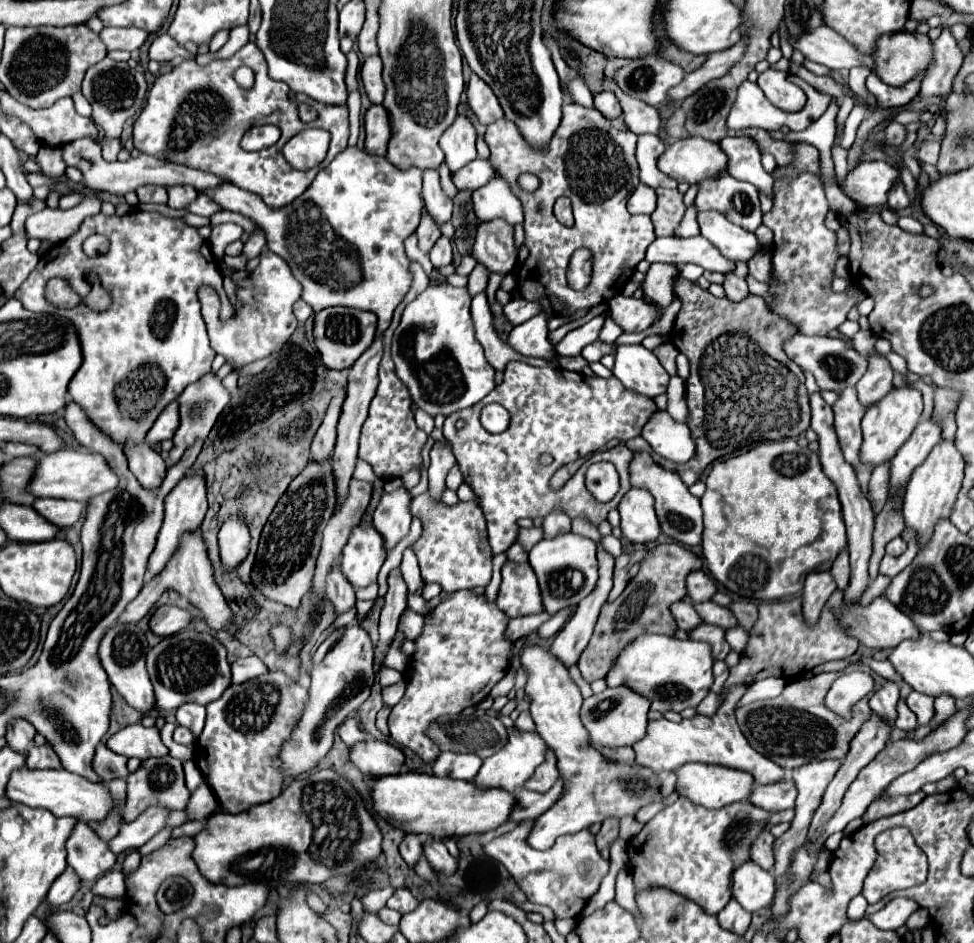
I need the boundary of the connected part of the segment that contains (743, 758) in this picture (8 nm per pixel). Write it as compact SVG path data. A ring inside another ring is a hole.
M743 686L731 688L731 694L727 696L727 702L717 710L717 714L709 716L693 716L693 718L683 719L679 724L669 722L665 718L661 720L651 720L647 734L643 740L633 744L635 750L635 762L639 766L647 766L653 772L671 772L677 770L679 766L687 762L703 762L703 764L719 764L735 770L749 772L755 778L755 784L773 784L785 778L785 770L771 762L769 758L761 756L755 752L745 736L741 734L737 722L735 722L735 702L745 694Z

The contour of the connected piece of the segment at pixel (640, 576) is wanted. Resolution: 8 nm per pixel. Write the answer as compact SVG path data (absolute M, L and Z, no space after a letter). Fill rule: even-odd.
M677 542L669 544L657 544L649 550L649 554L641 560L641 568L633 580L629 580L627 588L623 594L613 602L605 604L599 622L595 626L595 632L591 636L591 642L579 656L579 670L587 682L593 682L597 678L605 678L615 654L627 646L627 642L635 640L639 634L667 634L673 636L677 624L671 618L669 606L677 600L683 600L687 590L685 590L685 578L691 570L701 568L701 558L687 550L685 546Z

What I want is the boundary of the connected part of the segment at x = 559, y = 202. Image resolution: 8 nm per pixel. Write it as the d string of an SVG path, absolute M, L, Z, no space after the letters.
M564 196L558 198L553 206L553 212L561 224L567 227L572 227L574 225L572 206L569 198Z

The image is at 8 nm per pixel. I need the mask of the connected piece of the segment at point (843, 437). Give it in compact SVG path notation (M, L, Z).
M855 386L845 388L837 402L833 404L833 412L835 412L835 434L841 446L841 452L845 456L845 460L857 470L857 478L859 484L863 488L863 492L867 494L867 482L871 478L871 468L863 466L859 462L859 428L861 428L861 418L863 414L869 410L869 406L863 406L857 398L857 390Z

